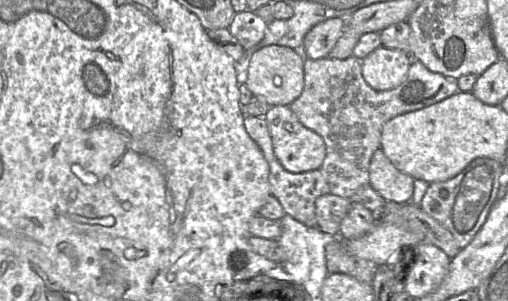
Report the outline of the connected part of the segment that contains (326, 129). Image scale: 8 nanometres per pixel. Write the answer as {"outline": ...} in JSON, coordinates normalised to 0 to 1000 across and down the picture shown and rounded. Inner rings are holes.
{"outline":[[[695,183],[687,186],[681,196],[656,196],[656,193],[636,193],[628,199],[616,199],[610,193],[598,189],[598,289],[594,299],[594,309],[591,319],[579,332],[571,349],[571,362],[575,372],[585,385],[589,402],[606,429],[622,439],[626,449],[630,449],[640,475],[642,488],[642,518],[638,525],[638,535],[630,555],[630,568],[636,578],[646,618],[648,618],[648,638],[654,648],[669,651],[673,658],[691,661],[701,645],[701,638],[717,618],[726,615],[726,551],[730,525],[736,512],[736,505],[748,492],[748,468],[750,468],[750,439],[754,415],[766,402],[768,395],[797,379],[803,372],[813,372],[817,365],[825,365],[831,359],[837,359],[841,352],[846,352],[850,346],[862,342],[892,312],[900,309],[902,299],[902,276],[900,262],[878,256],[870,246],[848,239],[843,233],[829,206],[821,199],[811,199],[801,252],[793,266],[793,272],[781,286],[776,296],[760,299],[760,302],[744,302],[728,289],[720,269],[717,266],[713,252],[713,196],[707,196]]]}

